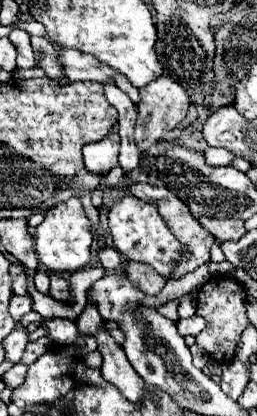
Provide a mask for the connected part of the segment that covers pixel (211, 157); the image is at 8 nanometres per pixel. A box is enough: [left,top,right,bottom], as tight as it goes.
[204,149,234,167]

